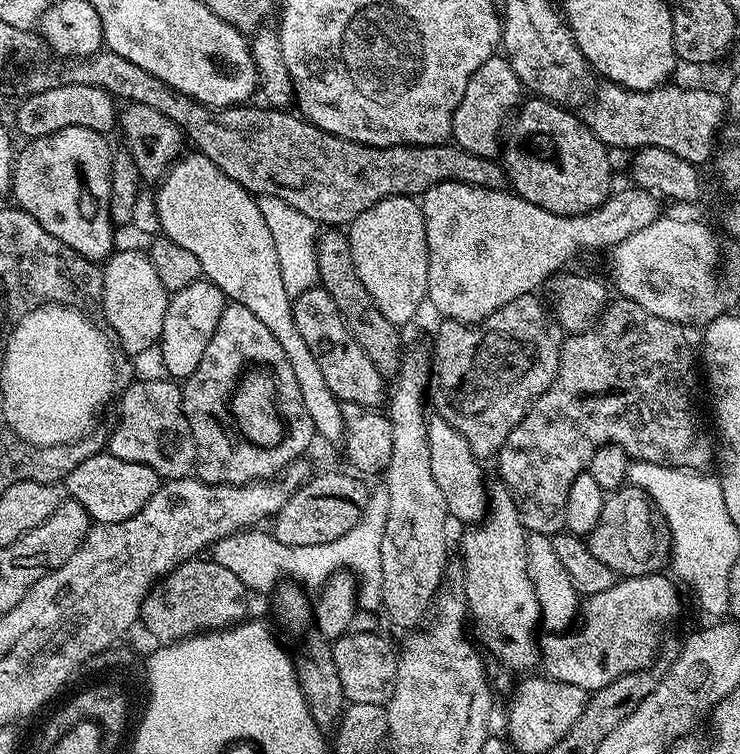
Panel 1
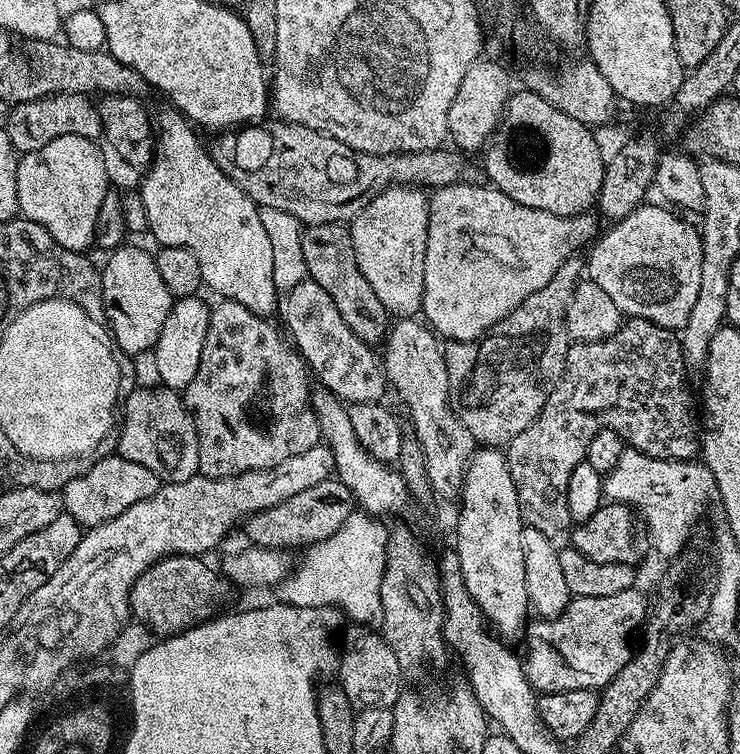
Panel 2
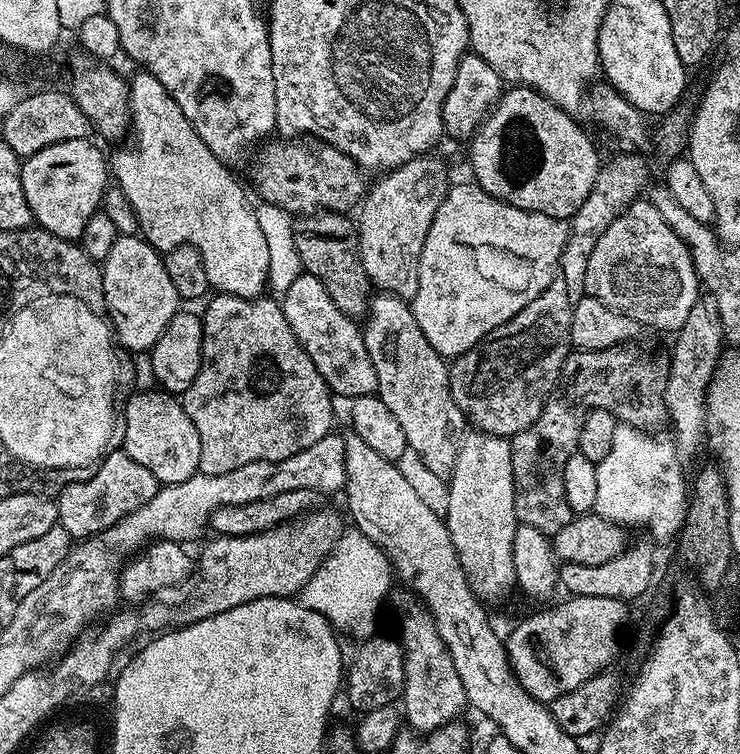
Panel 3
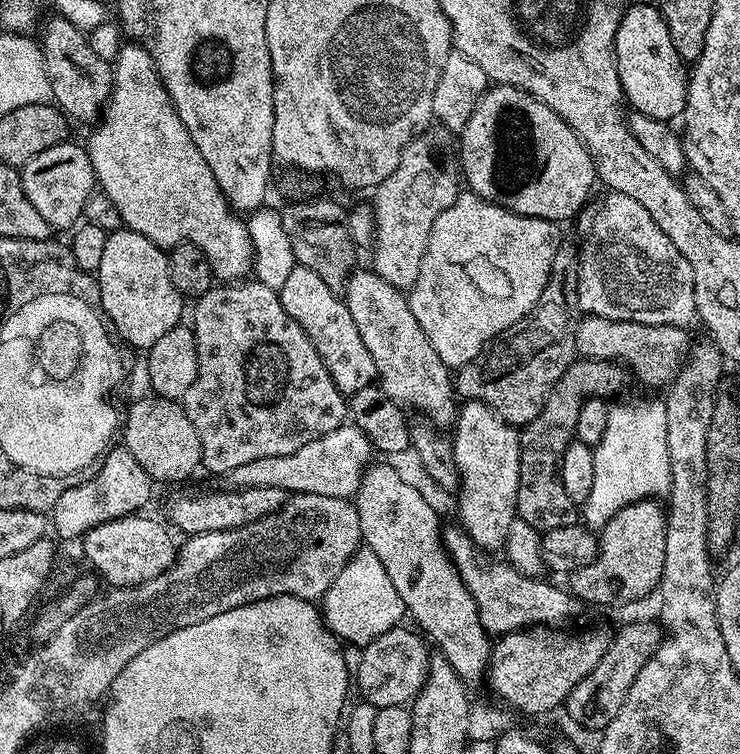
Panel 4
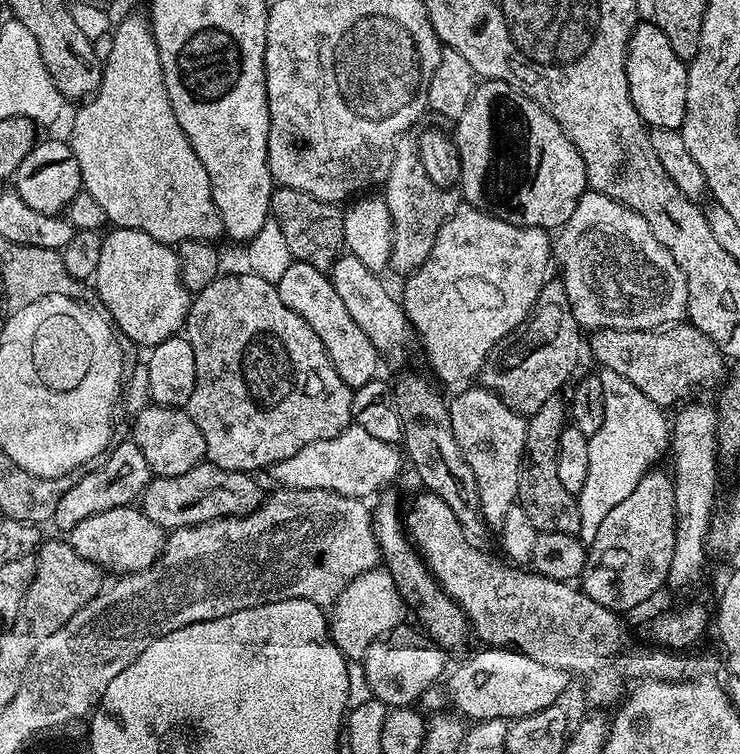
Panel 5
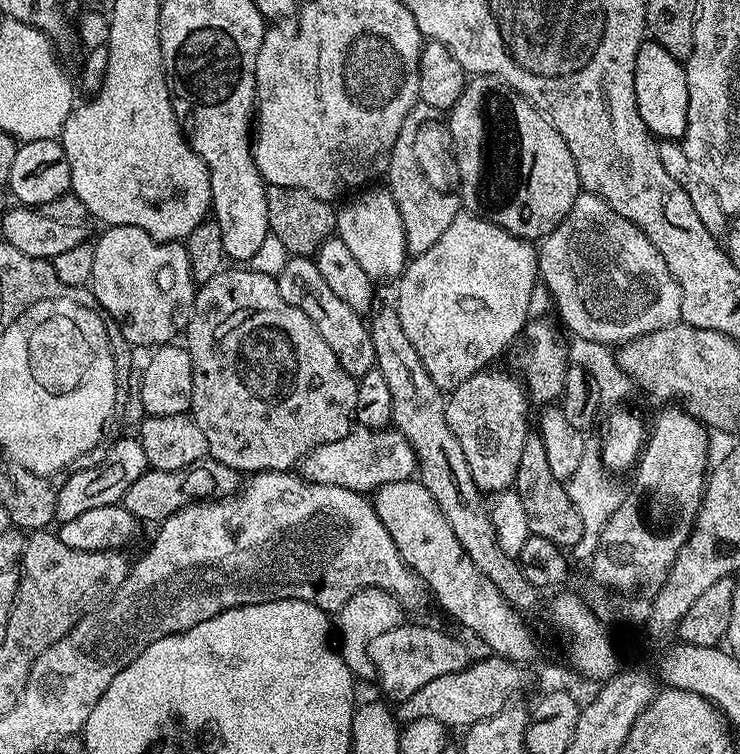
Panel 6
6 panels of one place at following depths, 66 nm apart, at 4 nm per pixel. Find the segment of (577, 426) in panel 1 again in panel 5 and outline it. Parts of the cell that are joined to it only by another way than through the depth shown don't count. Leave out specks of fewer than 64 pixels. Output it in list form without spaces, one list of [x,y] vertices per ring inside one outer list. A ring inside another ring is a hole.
[[[559,395],[551,396],[533,416],[527,417],[528,433],[524,450],[526,458],[520,463],[518,474],[518,507],[526,510],[526,518],[534,522],[537,532],[557,532],[577,535],[579,530],[579,502],[577,497],[558,478],[558,442],[566,426],[566,404]]]

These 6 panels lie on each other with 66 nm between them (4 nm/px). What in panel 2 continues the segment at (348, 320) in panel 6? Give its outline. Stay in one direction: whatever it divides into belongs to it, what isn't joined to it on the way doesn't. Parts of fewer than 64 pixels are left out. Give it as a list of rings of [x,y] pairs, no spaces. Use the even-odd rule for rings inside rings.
[[[305,278],[293,289],[285,291],[278,308],[279,315],[284,315],[283,327],[288,327],[287,335],[298,349],[305,365],[318,379],[319,387],[330,390],[343,400],[345,405],[362,402],[377,403],[386,392],[386,381],[381,361],[373,349],[342,319],[342,314],[334,306],[330,294],[318,286],[318,282]]]

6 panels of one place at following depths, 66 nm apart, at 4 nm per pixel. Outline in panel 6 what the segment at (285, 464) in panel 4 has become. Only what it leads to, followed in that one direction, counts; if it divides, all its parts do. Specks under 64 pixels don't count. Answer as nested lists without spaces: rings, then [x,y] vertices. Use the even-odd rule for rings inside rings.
[[[353,427],[338,442],[326,442],[309,452],[298,465],[299,475],[305,480],[326,486],[342,486],[365,494],[375,493],[376,489],[390,482],[413,479],[417,471],[416,451],[405,436],[386,428]]]

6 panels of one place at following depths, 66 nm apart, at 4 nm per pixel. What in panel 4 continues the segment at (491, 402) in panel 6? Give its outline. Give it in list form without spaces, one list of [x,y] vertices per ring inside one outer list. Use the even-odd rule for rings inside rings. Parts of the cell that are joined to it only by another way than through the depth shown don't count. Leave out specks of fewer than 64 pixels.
[[[464,400],[456,413],[450,439],[454,462],[460,472],[459,527],[481,550],[489,554],[499,553],[506,542],[506,534],[510,534],[510,526],[518,519],[516,499],[520,432],[505,422],[493,408],[487,408],[477,400]]]

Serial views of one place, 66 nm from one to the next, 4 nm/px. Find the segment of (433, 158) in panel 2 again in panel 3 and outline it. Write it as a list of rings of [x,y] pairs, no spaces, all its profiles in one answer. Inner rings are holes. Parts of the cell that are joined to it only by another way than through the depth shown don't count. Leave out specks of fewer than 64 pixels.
[[[276,138],[265,143],[255,156],[252,184],[261,196],[259,199],[291,214],[322,211],[347,213],[348,208],[355,209],[361,203],[366,191],[366,183],[364,184],[363,178],[360,177],[360,165],[330,144]]]

